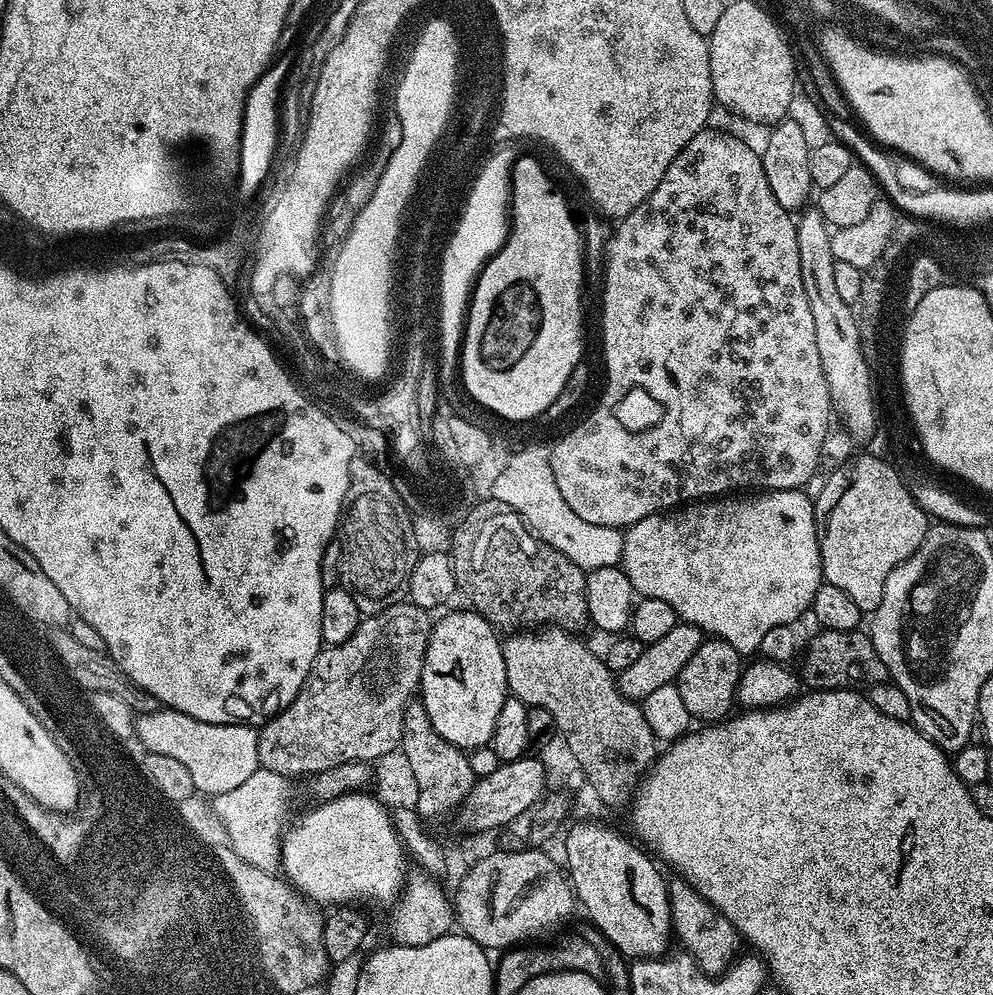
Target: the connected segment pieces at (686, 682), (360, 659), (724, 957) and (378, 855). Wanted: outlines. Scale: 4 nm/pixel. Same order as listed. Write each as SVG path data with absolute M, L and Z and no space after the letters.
M708 638L702 646L698 646L694 658L690 658L686 666L682 666L674 683L693 721L720 722L733 711L731 708L732 704L734 708L737 703L736 691L740 685L742 671L740 660L742 660L742 653L734 650L730 642Z
M401 602L373 616L364 616L358 630L341 644L321 647L302 690L278 715L259 729L260 767L278 774L308 778L342 763L383 761L384 756L400 748L404 711L417 695L428 639L434 623L429 609L411 602Z
M683 878L668 880L668 901L672 914L672 931L677 941L681 940L683 951L689 952L707 976L720 976L731 968L741 951L742 937L736 927L714 907L693 884Z
M350 791L333 800L317 803L301 818L300 824L285 831L280 846L282 872L288 883L309 901L317 905L356 906L359 900L377 900L380 904L395 905L409 875L409 853L401 836L392 824L392 813L367 791Z

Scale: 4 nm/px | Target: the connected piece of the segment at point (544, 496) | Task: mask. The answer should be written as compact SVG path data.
M532 451L524 453L524 456L517 456L504 476L497 481L497 491L491 499L497 505L517 512L541 542L566 554L566 558L570 558L570 562L580 568L615 568L620 564L620 555L624 549L624 532L610 526L594 526L578 518L578 514L570 510L570 506L565 506L553 484L544 452Z

